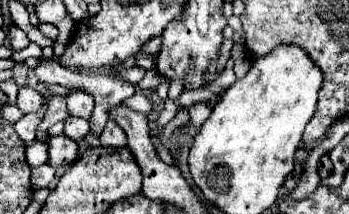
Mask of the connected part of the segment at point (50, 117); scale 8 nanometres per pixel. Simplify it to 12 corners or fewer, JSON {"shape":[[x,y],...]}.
{"shape":[[51,95],[45,103],[45,117],[39,125],[43,133],[57,121],[67,119],[63,95]]}

